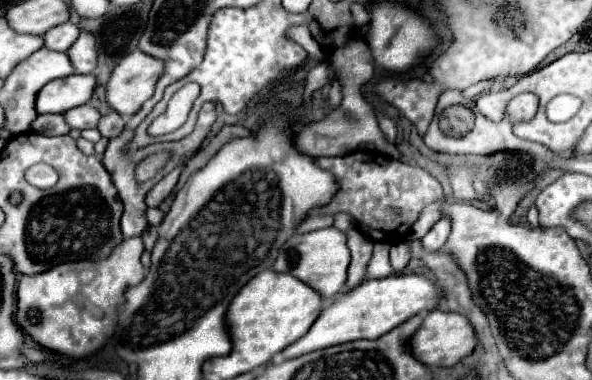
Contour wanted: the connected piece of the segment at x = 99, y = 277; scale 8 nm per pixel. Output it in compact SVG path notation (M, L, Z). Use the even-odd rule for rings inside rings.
M141 237L123 239L105 259L99 261L77 261L77 263L61 263L51 267L41 275L23 275L17 283L17 323L23 331L27 331L41 347L47 351L81 359L85 355L95 353L105 345L109 335L117 325L117 309L123 301L123 293L127 287L133 287L143 281L145 269L139 261L143 253Z

